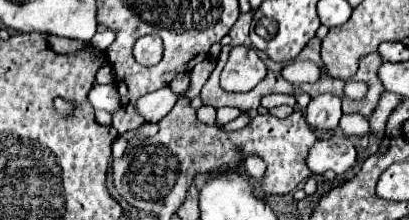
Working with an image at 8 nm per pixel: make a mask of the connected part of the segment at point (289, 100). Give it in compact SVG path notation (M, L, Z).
M270 94L261 99L261 106L268 110L281 105L295 107L296 104L295 96L290 94Z

